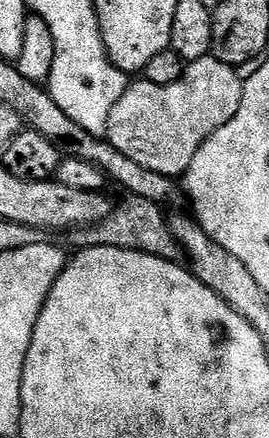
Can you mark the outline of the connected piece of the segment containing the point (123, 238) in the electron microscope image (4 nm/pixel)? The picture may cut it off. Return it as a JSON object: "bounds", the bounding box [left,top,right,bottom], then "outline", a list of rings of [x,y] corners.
{"bounds":[65,194,184,263],"outline":[[[124,194],[120,203],[112,206],[109,217],[103,221],[90,223],[88,227],[76,227],[66,232],[65,239],[75,246],[75,249],[89,247],[108,247],[109,249],[125,249],[133,253],[145,253],[149,257],[161,257],[170,263],[179,263],[184,258],[183,246],[171,232],[171,221],[160,204],[145,201],[145,197]]]}

